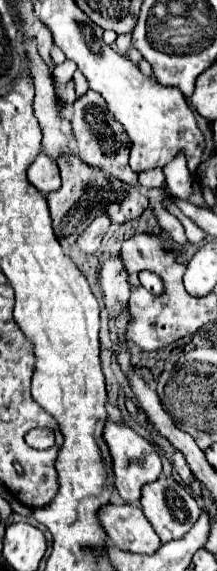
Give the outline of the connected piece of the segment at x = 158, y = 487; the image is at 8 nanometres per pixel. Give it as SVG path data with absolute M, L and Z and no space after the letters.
M160 477L158 481L144 485L140 505L142 505L146 519L152 523L152 527L158 533L162 543L168 543L172 539L180 539L186 531L192 529L194 521L198 521L198 517L200 517L200 507L196 503L196 499L190 495L190 491L184 485L180 485L168 477Z

